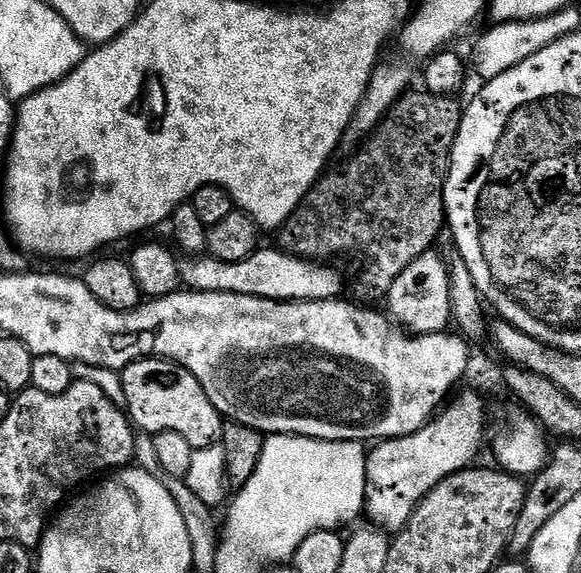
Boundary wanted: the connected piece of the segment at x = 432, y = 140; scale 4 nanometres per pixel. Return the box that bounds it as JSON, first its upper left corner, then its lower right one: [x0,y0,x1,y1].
[277,89,464,299]

